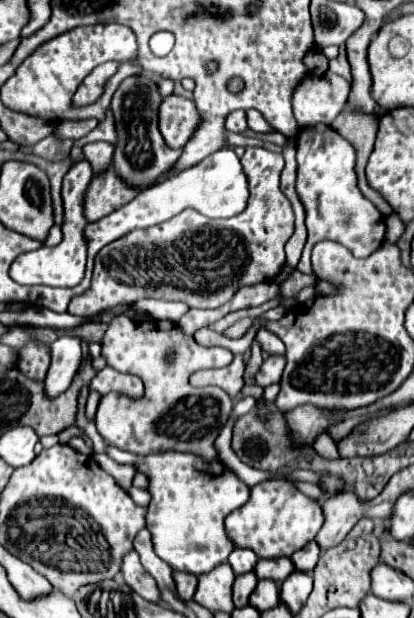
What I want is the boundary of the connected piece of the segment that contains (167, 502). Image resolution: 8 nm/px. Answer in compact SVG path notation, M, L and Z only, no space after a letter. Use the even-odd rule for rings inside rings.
M106 442L106 454L120 464L134 464L140 472L148 474L152 502L146 514L146 528L152 534L154 552L176 572L188 572L194 576L206 574L218 564L228 560L234 544L224 532L224 518L240 508L250 488L222 462L204 462L198 456L182 452L162 452L150 456L136 456Z

